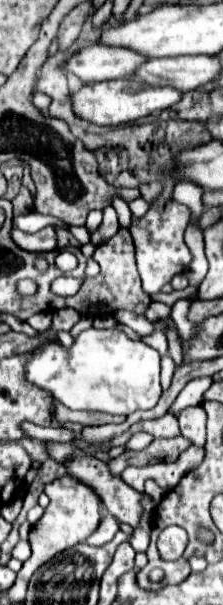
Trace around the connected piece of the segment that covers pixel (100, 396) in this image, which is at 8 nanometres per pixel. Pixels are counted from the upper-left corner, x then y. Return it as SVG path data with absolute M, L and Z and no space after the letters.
M83 330L71 348L61 344L49 344L33 352L33 360L27 364L27 380L49 390L53 398L71 410L99 410L107 414L131 414L135 410L149 410L159 402L161 396L161 356L157 350L143 342L129 340L121 330Z

